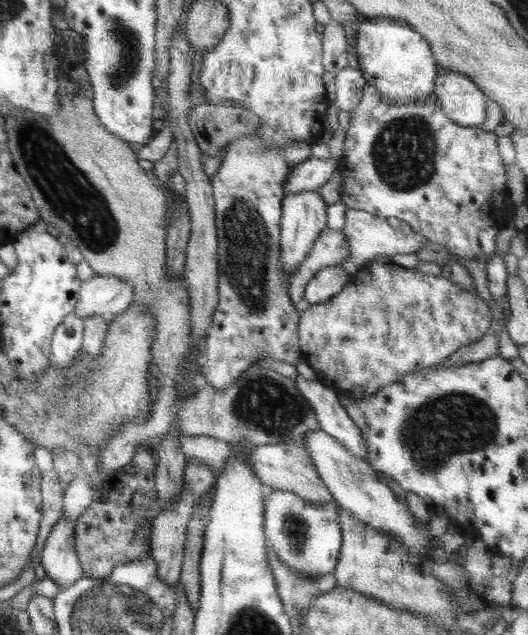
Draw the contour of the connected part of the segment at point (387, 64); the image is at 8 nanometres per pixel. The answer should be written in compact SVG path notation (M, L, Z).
M386 17L370 18L365 23L361 23L357 39L356 51L358 55L359 69L368 84L372 84L380 91L380 94L391 103L404 104L427 100L432 97L434 91L434 81L438 77L438 67L434 55L430 53L430 44L420 37L416 31L406 27L400 21L390 21Z

